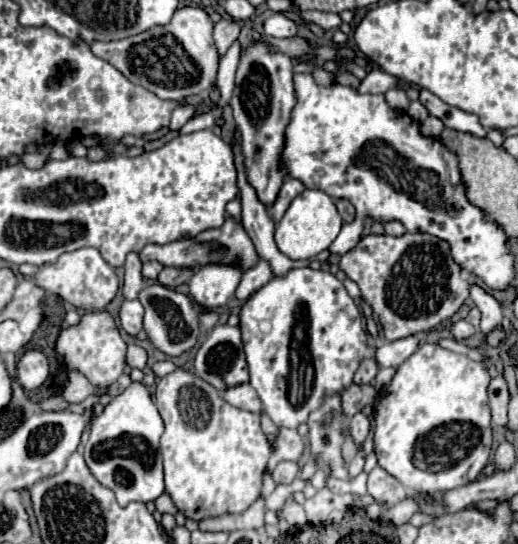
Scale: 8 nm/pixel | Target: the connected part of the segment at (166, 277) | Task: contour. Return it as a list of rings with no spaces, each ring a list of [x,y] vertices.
[[[164,268],[164,270],[158,274],[156,282],[158,282],[158,284],[162,284],[162,286],[166,286],[166,288],[178,288],[180,284],[188,282],[188,278],[190,278],[190,276],[192,276],[192,270]]]

